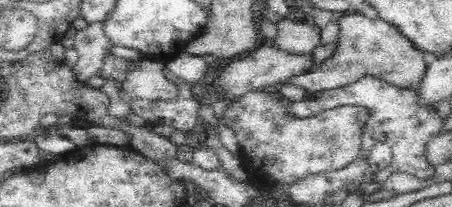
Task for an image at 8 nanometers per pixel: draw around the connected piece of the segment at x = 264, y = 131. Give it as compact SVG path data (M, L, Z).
M263 89L249 91L239 98L233 99L225 109L221 118L225 126L233 129L239 146L242 149L242 159L253 175L274 175L289 183L297 177L305 177L307 173L317 171L329 171L329 169L341 169L347 163L355 160L360 153L360 136L372 114L364 106L340 106L331 110L321 111L318 115L307 119L288 119L286 108L289 102L281 95L266 93Z

